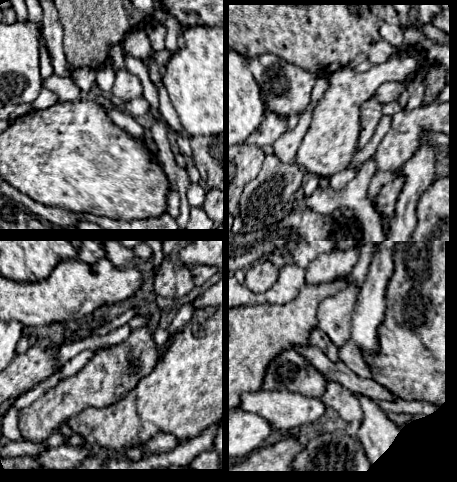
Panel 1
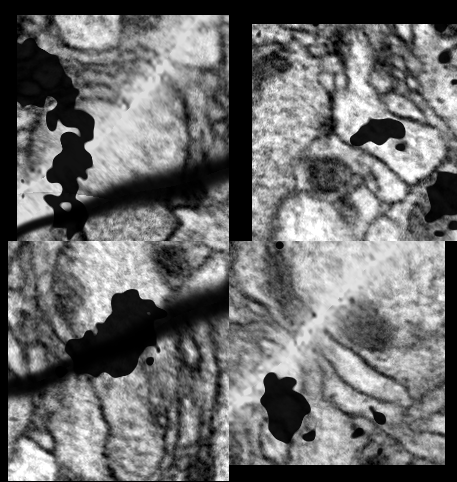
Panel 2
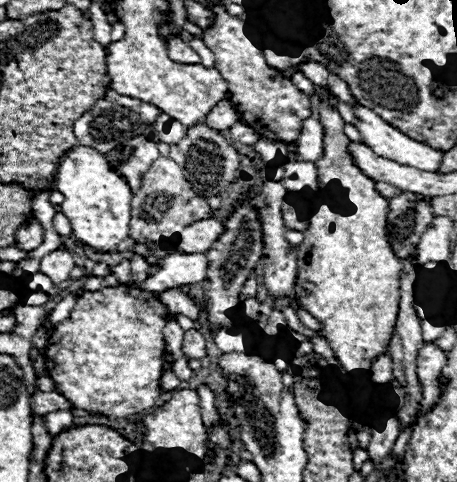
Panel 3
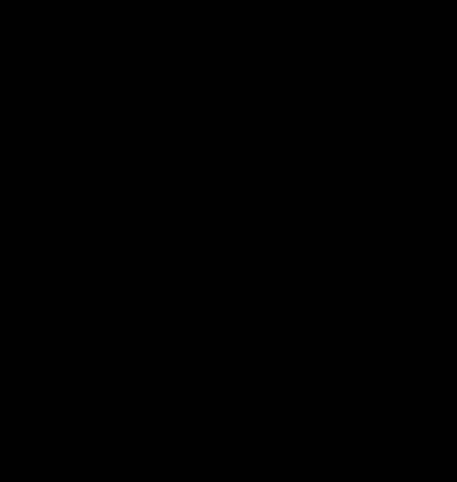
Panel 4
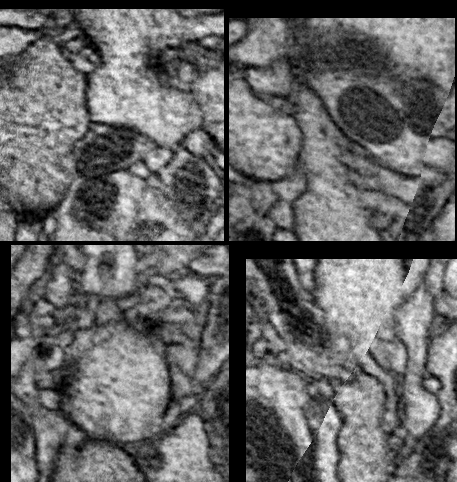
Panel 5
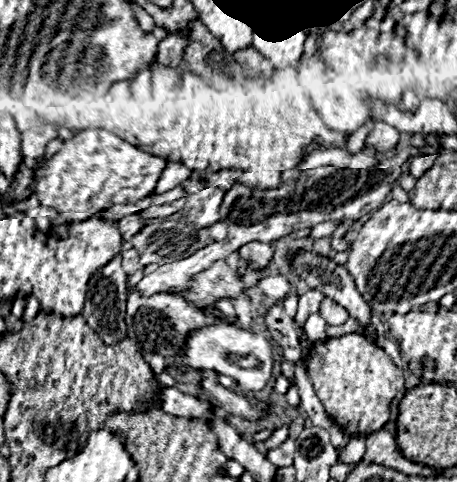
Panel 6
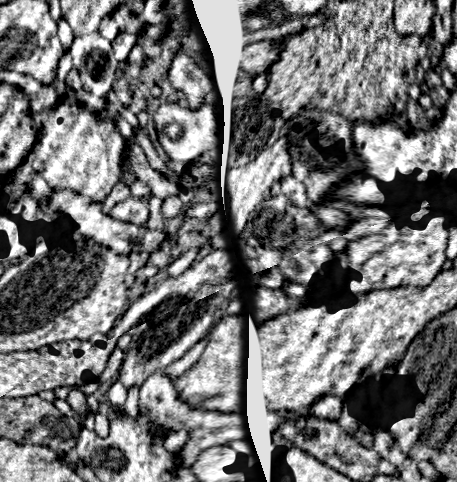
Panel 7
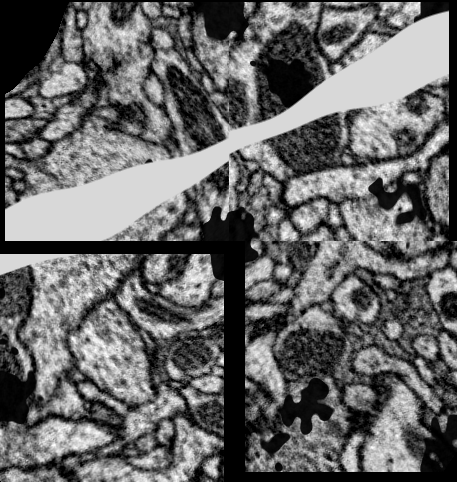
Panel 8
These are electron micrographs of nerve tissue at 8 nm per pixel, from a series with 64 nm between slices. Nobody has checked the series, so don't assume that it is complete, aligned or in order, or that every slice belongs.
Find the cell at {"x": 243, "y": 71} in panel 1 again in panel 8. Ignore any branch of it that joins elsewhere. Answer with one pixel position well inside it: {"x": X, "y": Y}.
{"x": 356, "y": 301}

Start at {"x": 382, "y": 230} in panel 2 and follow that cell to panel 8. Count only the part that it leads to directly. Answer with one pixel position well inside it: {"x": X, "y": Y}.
{"x": 268, "y": 286}

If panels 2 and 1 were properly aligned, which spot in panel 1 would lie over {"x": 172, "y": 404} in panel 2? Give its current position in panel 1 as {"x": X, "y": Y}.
{"x": 89, "y": 436}

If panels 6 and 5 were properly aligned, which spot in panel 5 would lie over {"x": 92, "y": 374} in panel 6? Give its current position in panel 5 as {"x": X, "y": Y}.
{"x": 39, "y": 145}

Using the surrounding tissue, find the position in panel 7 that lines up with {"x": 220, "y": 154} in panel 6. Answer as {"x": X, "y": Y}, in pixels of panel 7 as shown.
{"x": 295, "y": 328}

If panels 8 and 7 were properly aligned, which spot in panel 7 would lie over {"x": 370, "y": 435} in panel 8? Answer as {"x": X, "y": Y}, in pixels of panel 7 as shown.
{"x": 299, "y": 18}

